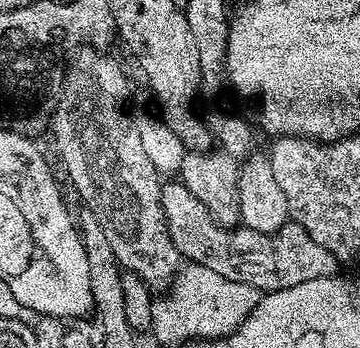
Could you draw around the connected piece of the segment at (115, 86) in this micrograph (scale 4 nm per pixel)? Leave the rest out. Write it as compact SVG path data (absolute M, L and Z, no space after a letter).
M82 47L72 54L63 73L63 88L57 97L51 134L57 140L66 175L73 180L78 195L85 200L84 208L93 213L99 227L103 227L103 235L107 235L107 243L111 243L117 264L126 274L133 274L138 280L144 281L150 290L165 291L177 274L183 258L171 239L163 215L162 178L151 164L151 158L143 152L139 131L135 131L132 116L127 112L127 102L131 97L129 81L120 63L109 55L108 52L92 47Z

